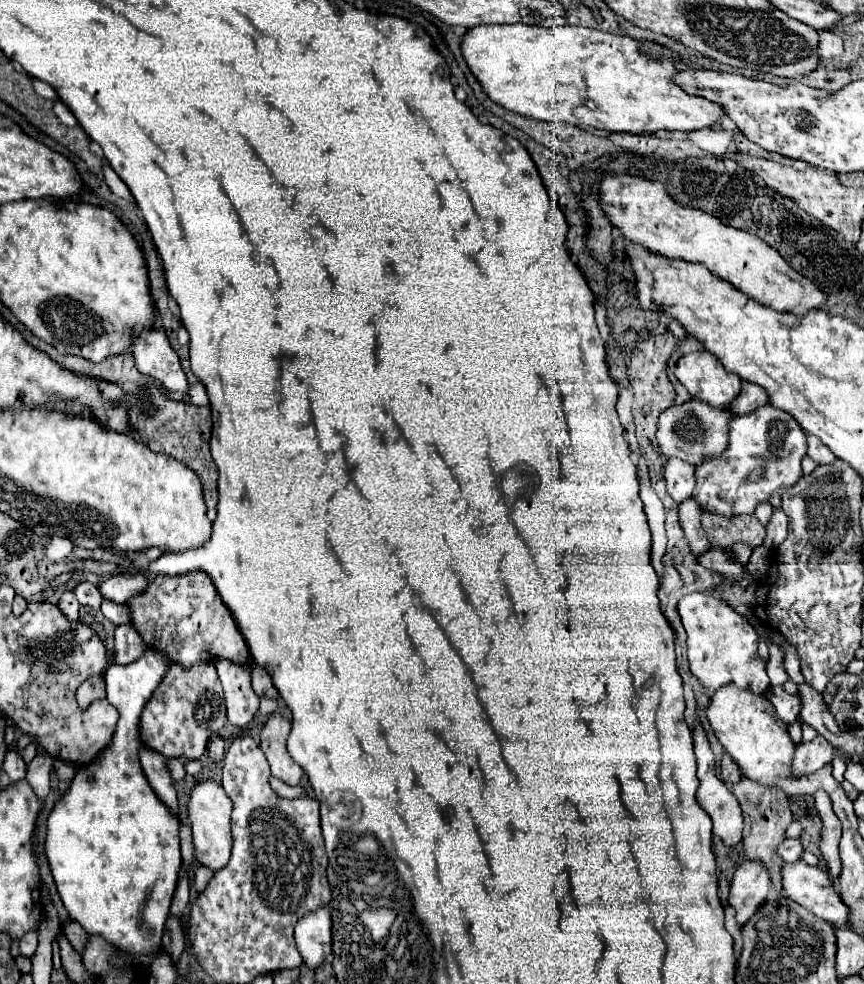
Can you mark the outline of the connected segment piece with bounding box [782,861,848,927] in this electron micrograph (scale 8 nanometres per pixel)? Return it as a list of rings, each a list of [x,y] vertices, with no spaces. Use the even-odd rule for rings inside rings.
[[[804,861],[782,865],[784,895],[806,907],[816,917],[832,925],[848,923],[848,909],[838,897],[828,875],[820,867],[810,867]]]

